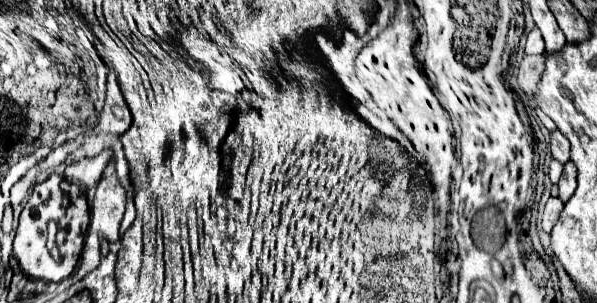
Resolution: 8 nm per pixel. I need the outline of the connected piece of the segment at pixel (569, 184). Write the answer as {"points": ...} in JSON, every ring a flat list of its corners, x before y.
{"points":[[572,162,564,164,564,172,562,172,562,178,558,182,558,188,560,188,560,198,564,202,568,202,576,190,576,168]]}

